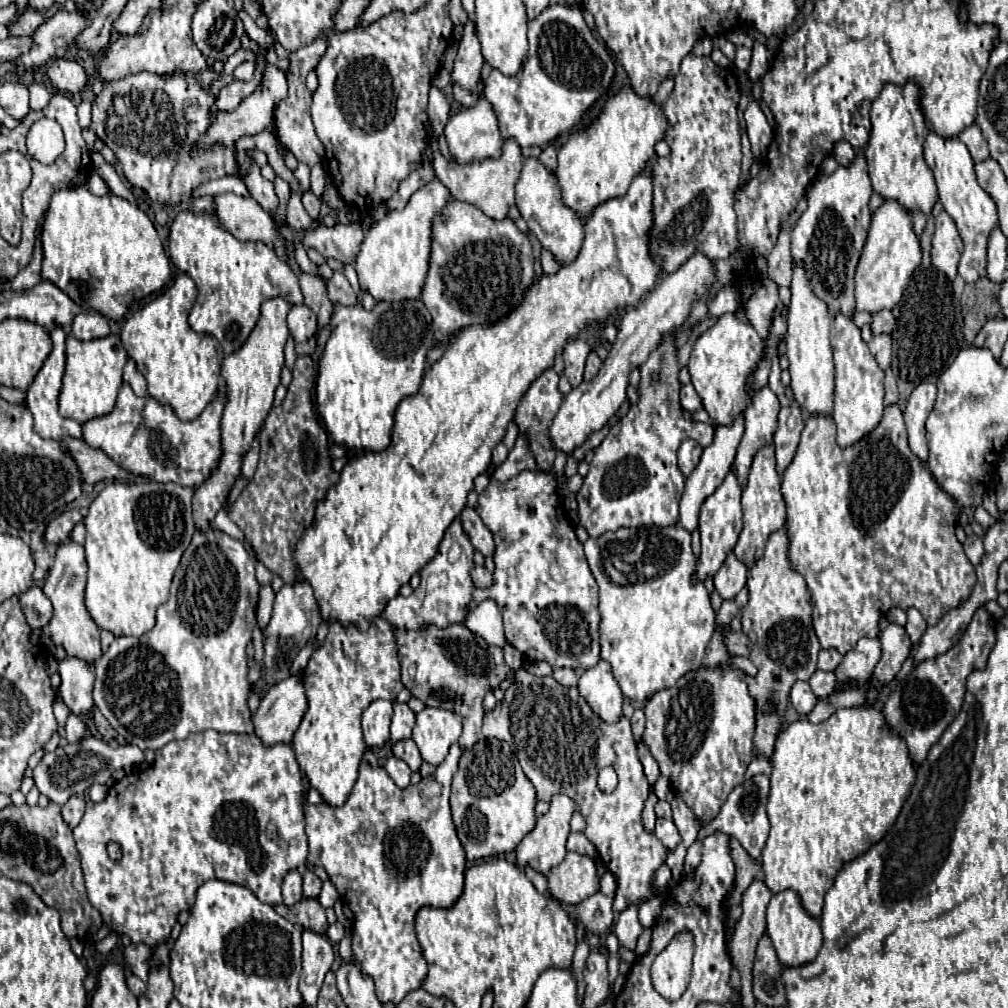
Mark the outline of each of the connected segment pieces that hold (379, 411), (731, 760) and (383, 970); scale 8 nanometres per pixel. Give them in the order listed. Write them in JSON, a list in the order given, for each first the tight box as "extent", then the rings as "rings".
[{"extent":[316,300,432,452],"rings":[[[420,300],[378,302],[372,312],[358,306],[334,310],[336,328],[318,362],[316,410],[334,444],[382,452],[390,444],[396,406],[420,388],[426,352],[432,346],[430,312]]]},{"extent":[644,668,754,824],"rings":[[[700,668],[698,672],[684,674],[672,688],[654,694],[646,708],[646,730],[644,744],[652,758],[658,762],[662,776],[670,782],[670,788],[686,802],[686,806],[696,814],[700,824],[712,822],[728,794],[744,780],[744,770],[752,762],[752,732],[754,732],[754,700],[742,682],[740,670],[718,670]]]},{"extent":[304,744,466,1004],"rings":[[[454,744],[450,746],[450,752],[446,756],[446,760],[436,768],[436,772],[428,778],[422,778],[416,786],[408,786],[408,788],[398,788],[390,776],[386,774],[384,768],[378,768],[374,770],[366,760],[360,762],[360,772],[358,772],[358,780],[346,800],[344,806],[328,806],[328,804],[316,804],[316,806],[308,806],[306,800],[304,800],[304,818],[306,818],[306,836],[308,836],[308,862],[310,864],[316,864],[316,866],[322,866],[326,870],[326,874],[330,876],[332,884],[336,886],[338,894],[340,894],[340,900],[350,908],[352,912],[352,950],[354,950],[354,962],[360,966],[362,974],[372,978],[374,980],[374,986],[376,986],[376,996],[382,1004],[386,1002],[394,1002],[398,1004],[410,990],[418,990],[422,988],[422,982],[428,974],[428,964],[426,960],[422,958],[422,948],[420,948],[420,942],[416,938],[416,930],[414,930],[414,918],[418,914],[420,908],[450,908],[454,906],[454,902],[462,896],[462,890],[464,890],[464,870],[466,870],[466,858],[464,858],[464,848],[456,836],[456,828],[454,828],[454,822],[452,822],[452,816],[450,816],[450,804],[448,804],[448,796],[450,796],[450,782],[452,782],[452,774],[458,770],[458,760],[460,760],[460,746]]]}]

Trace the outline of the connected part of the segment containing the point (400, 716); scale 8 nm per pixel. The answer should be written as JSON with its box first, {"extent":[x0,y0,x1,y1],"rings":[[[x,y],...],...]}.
{"extent":[390,702,414,742],"rings":[[[394,702],[394,716],[392,716],[392,726],[390,726],[390,742],[400,742],[410,738],[414,728],[414,712],[406,704]]]}

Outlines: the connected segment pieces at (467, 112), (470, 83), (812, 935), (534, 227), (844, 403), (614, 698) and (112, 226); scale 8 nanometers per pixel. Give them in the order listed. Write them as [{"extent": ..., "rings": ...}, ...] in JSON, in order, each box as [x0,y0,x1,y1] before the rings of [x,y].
[{"extent":[444,94,504,164],"rings":[[[482,94],[478,96],[472,108],[462,108],[454,116],[450,116],[444,128],[444,138],[458,164],[470,164],[470,162],[478,162],[484,158],[500,158],[502,154],[504,140],[498,130],[498,118],[494,114],[494,108],[490,106],[490,102],[486,102],[486,98],[482,98]]]},{"extent":[452,22,484,92],"rings":[[[468,22],[464,26],[464,36],[458,48],[458,56],[454,60],[454,70],[452,70],[452,84],[462,86],[464,90],[476,92],[480,84],[480,70],[482,70],[484,58],[480,52],[480,44],[474,34],[474,24]]]},{"extent":[766,890,822,968],"rings":[[[784,890],[776,896],[772,896],[768,904],[768,916],[766,916],[768,928],[766,932],[770,934],[770,940],[774,942],[774,950],[778,954],[778,962],[784,968],[794,968],[794,966],[804,966],[812,962],[822,946],[822,932],[818,920],[806,914],[806,910],[800,904],[800,898],[792,890]]]},{"extent":[516,158,584,266],"rings":[[[528,158],[524,162],[520,180],[516,184],[516,206],[520,210],[520,216],[526,220],[528,230],[540,240],[544,250],[552,252],[554,260],[560,266],[562,262],[574,262],[584,240],[584,222],[562,204],[556,176],[550,174],[536,158]]]},{"extent":[832,314,884,448],"rings":[[[842,314],[832,324],[832,352],[836,366],[836,392],[834,392],[834,422],[838,428],[836,442],[842,448],[852,446],[870,434],[884,412],[884,372],[868,352],[868,346],[860,338],[860,330],[854,322]]]},{"extent":[578,660,622,724],"rings":[[[600,660],[596,666],[588,668],[578,680],[578,692],[606,724],[612,724],[622,716],[622,692],[608,662]]]},{"extent":[42,186,170,320],"rings":[[[84,186],[52,194],[42,230],[42,280],[50,280],[76,304],[120,320],[126,304],[118,298],[140,288],[142,294],[160,290],[170,280],[170,262],[152,220],[128,200],[110,194],[94,196]]]}]

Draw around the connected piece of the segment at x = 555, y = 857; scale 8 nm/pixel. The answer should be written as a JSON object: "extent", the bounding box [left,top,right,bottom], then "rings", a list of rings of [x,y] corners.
{"extent":[516,794,576,874],"rings":[[[556,794],[550,802],[548,802],[548,812],[536,818],[536,826],[530,834],[526,834],[526,838],[518,844],[516,848],[516,860],[518,866],[532,866],[534,870],[548,874],[548,870],[552,866],[558,866],[564,856],[566,856],[566,838],[570,834],[570,818],[576,812],[576,802],[572,798],[568,798],[566,794]]]}

